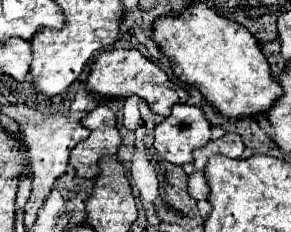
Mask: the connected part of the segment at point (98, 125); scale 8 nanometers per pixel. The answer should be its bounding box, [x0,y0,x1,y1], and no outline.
[69,103,121,179]

